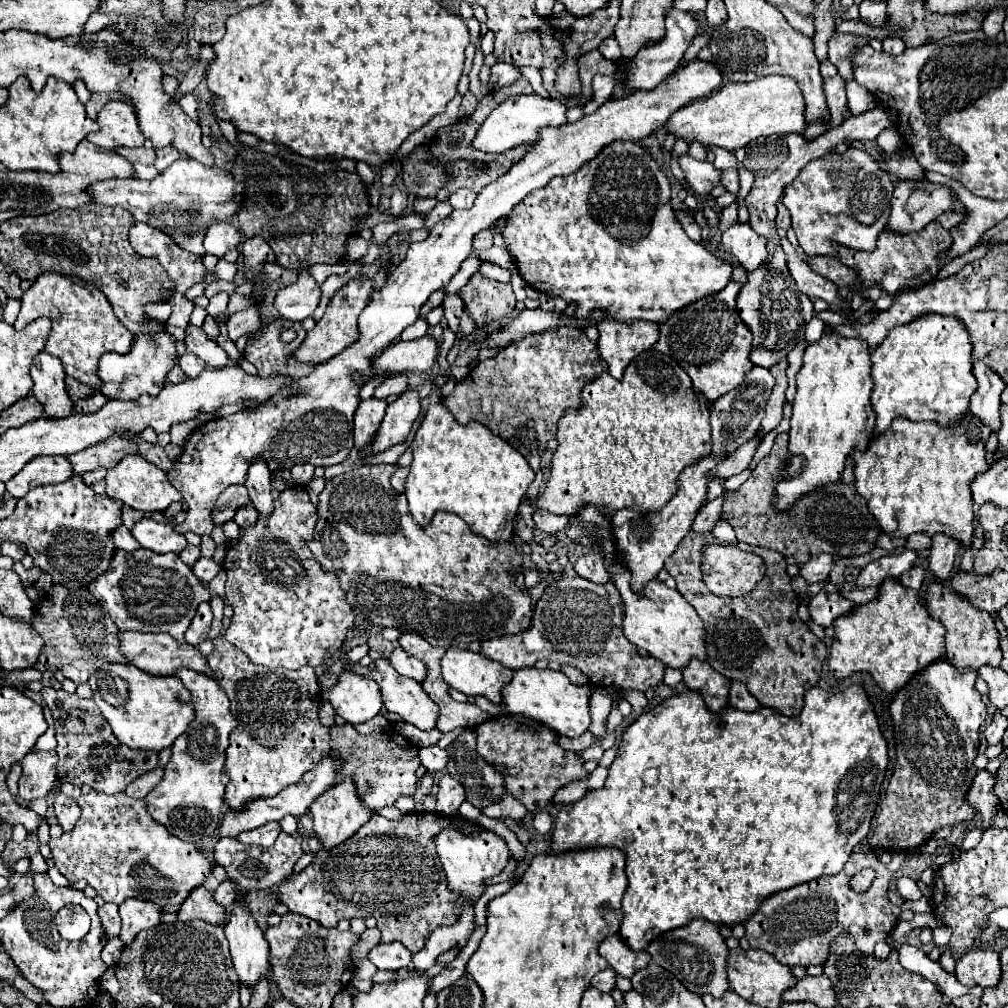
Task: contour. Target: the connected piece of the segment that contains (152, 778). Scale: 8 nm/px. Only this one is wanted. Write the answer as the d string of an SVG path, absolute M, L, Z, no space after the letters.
M154 768L150 772L138 776L134 782L130 782L124 788L124 794L130 798L144 798L160 780L162 780L162 768Z

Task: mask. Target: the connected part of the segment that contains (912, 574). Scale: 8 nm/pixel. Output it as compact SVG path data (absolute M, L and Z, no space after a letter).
M914 566L906 574L902 574L902 578L898 578L898 582L902 582L902 586L908 586L912 590L920 590L922 580L924 580L924 568L922 566Z

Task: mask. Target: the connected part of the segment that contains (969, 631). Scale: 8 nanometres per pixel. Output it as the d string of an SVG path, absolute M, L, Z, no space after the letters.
M932 582L928 586L928 612L934 620L942 622L946 628L946 650L948 650L948 658L950 662L958 668L972 668L974 672L978 672L980 666L1000 666L1002 660L1002 652L998 646L998 634L994 634L994 622L990 622L992 614L982 614L980 610L974 610L974 606L970 606L970 602L966 602L964 598L958 598L958 594L954 594L948 584L942 582Z

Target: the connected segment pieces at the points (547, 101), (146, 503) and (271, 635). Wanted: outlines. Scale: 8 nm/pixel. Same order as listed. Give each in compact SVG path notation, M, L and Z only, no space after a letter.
M530 94L530 96L514 96L514 98L506 98L504 102L500 102L492 114L484 120L484 124L480 126L472 148L474 150L482 150L482 152L506 152L510 148L516 148L522 142L536 142L540 138L540 128L546 126L562 126L568 124L566 120L566 106L560 100L554 98L542 98L538 94Z
M142 456L122 458L122 462L118 462L118 466L114 466L114 470L108 470L106 484L108 484L106 494L110 498L120 500L124 506L130 506L140 512L164 512L172 502L182 500L182 496L178 494L178 490L174 490L174 486L166 478L166 474Z
M302 486L294 490L284 490L274 502L274 512L260 518L254 530L242 530L240 540L230 544L222 568L228 574L226 580L226 604L232 606L234 616L230 626L224 630L224 638L240 648L252 664L264 668L286 668L298 670L308 664L312 668L328 664L332 654L336 654L346 634L354 628L354 612L346 602L346 592L334 574L322 570L306 542L314 540L314 526L318 522L318 510L310 502L308 492Z

